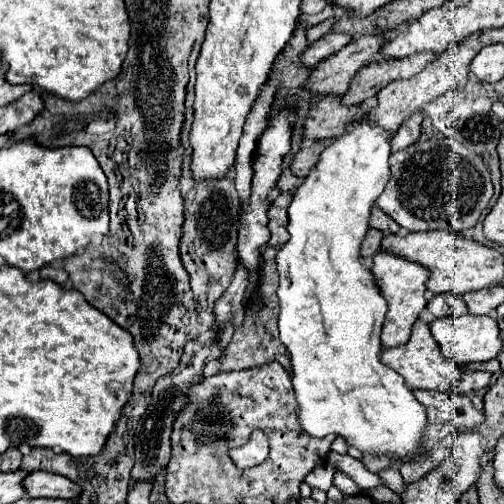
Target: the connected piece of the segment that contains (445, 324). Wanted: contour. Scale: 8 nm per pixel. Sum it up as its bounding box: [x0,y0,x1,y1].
[429,314,501,366]

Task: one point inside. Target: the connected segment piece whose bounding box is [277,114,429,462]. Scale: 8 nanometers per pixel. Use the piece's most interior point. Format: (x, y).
(330, 320)

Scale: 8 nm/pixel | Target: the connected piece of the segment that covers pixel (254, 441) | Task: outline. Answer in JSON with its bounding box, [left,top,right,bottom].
[229,432,269,469]

